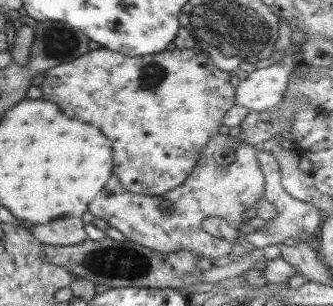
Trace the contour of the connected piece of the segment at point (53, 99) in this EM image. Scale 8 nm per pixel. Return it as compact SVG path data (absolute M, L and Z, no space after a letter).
M196 47L175 50L166 50L164 53L144 55L140 57L126 57L115 51L106 48L90 50L88 53L81 55L79 59L72 60L72 63L63 63L56 67L51 67L45 71L46 78L41 83L40 88L44 93L44 99L51 103L56 103L70 119L80 119L88 123L98 123L104 135L112 139L114 145L114 169L113 176L120 180L120 183L132 193L141 193L146 195L160 195L166 193L175 187L178 187L186 181L190 171L195 168L200 152L204 145L210 141L214 135L219 134L220 127L223 125L223 119L226 112L232 108L235 103L235 87L230 84L230 74L228 71L220 71L206 52L201 52Z

